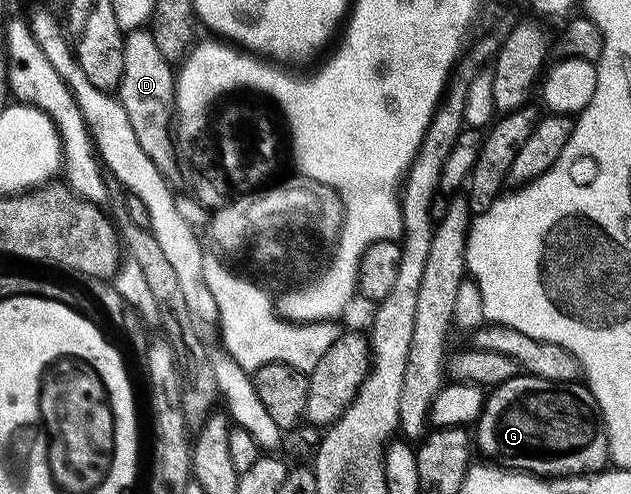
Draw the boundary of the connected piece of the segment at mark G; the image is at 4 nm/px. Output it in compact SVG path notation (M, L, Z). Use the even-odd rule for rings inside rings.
M524 372L506 380L503 384L492 387L488 391L485 407L481 409L481 415L477 417L475 423L475 446L482 450L489 458L494 458L494 463L505 468L512 468L517 472L535 474L538 476L548 476L550 478L568 478L570 476L584 476L591 473L600 472L606 469L609 462L609 433L605 430L605 422L601 419L601 410L597 407L595 396L590 392L589 387L584 384L562 384L559 382L548 382L542 378L535 378L532 374Z

